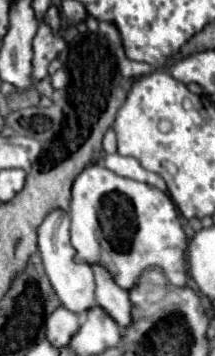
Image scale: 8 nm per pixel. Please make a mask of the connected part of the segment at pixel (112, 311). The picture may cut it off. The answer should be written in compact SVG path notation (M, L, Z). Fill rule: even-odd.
M95 265L93 273L95 273L95 283L97 283L97 289L95 289L97 305L109 311L109 315L119 323L119 327L129 327L131 325L131 301L129 301L127 291L123 291L111 279L107 269Z

